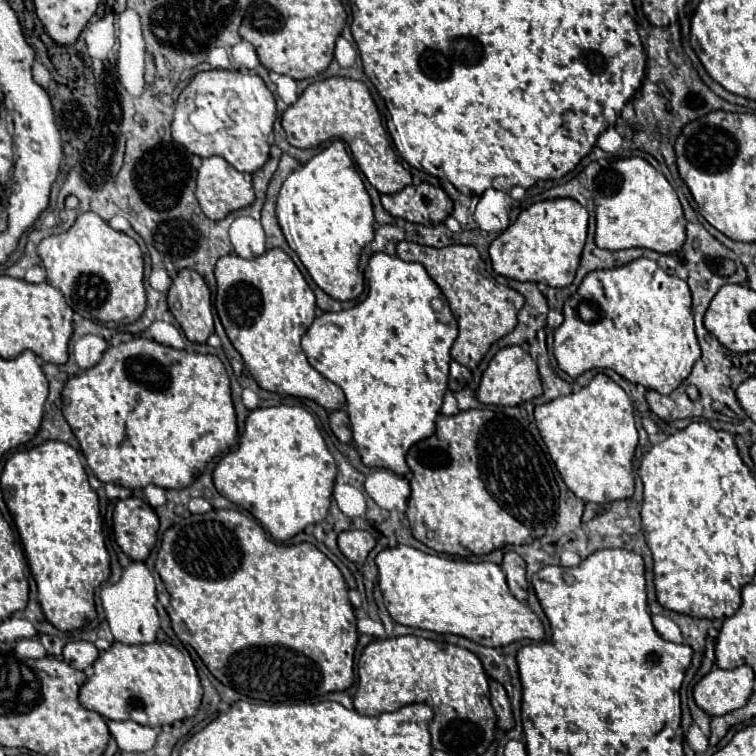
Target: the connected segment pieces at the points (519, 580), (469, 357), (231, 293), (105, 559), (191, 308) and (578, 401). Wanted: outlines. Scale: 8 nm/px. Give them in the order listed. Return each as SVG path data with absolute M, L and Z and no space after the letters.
M507 552L501 568L507 574L507 584L509 584L509 590L513 592L513 596L517 600L525 602L527 600L527 588L529 588L527 578L525 578L525 560L515 552Z
M399 242L397 256L407 262L423 264L427 274L437 282L437 286L445 294L451 312L459 322L459 336L451 348L451 356L455 362L471 370L477 368L491 344L507 336L517 326L517 312L521 310L523 296L517 290L497 284L491 278L477 248L459 244L447 248L431 248L415 242Z
M281 248L267 250L265 254L261 254L253 260L245 260L237 254L229 254L229 256L223 256L217 260L215 276L217 276L217 296L215 296L217 314L221 318L221 324L229 336L229 340L241 354L247 370L257 380L257 384L261 384L261 388L269 390L269 392L289 394L289 396L297 396L297 398L309 398L331 412L341 410L345 406L343 390L337 384L333 384L331 380L327 380L325 376L321 376L307 362L307 356L301 348L301 336L309 330L309 326L315 320L315 294L309 288L309 284L305 282L303 274L295 266L295 262Z
M47 440L37 448L15 452L3 468L1 488L5 494L7 508L19 530L27 562L31 566L33 578L39 588L39 604L45 618L63 632L73 632L97 618L95 610L95 590L101 586L109 574L109 552L103 538L103 522L99 514L97 492L89 486L85 468L79 454L65 442Z
M183 268L169 288L169 310L191 342L207 342L213 332L211 290L203 276L191 268Z
M595 374L589 386L579 392L535 406L535 422L559 474L577 498L593 504L609 504L633 496L631 462L637 448L633 402L609 376Z

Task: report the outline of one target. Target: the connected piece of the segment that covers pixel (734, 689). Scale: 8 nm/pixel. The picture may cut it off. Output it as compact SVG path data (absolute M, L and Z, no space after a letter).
M737 666L733 670L713 668L699 680L693 698L709 716L725 716L747 704L753 692L753 682L755 674L749 666Z

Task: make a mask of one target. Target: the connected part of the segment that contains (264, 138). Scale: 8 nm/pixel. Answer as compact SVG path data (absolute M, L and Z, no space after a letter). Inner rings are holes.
M207 70L207 72L199 72L189 82L189 86L179 94L179 100L175 106L175 116L171 122L171 134L173 134L173 140L183 144L191 154L197 154L201 158L223 156L239 172L253 174L253 172L261 170L263 164L269 160L269 134L273 132L275 118L277 118L275 98L257 74L241 74L237 70ZM217 92L231 94L227 114L233 124L229 124L213 134L201 134L189 122L189 114L197 108L195 96L197 94L217 94Z

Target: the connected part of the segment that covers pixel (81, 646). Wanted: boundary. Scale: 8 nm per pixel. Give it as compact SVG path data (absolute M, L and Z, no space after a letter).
M85 640L69 642L63 648L65 662L77 670L85 670L87 666L91 666L97 660L97 656L99 656L99 650L91 642L85 642Z

